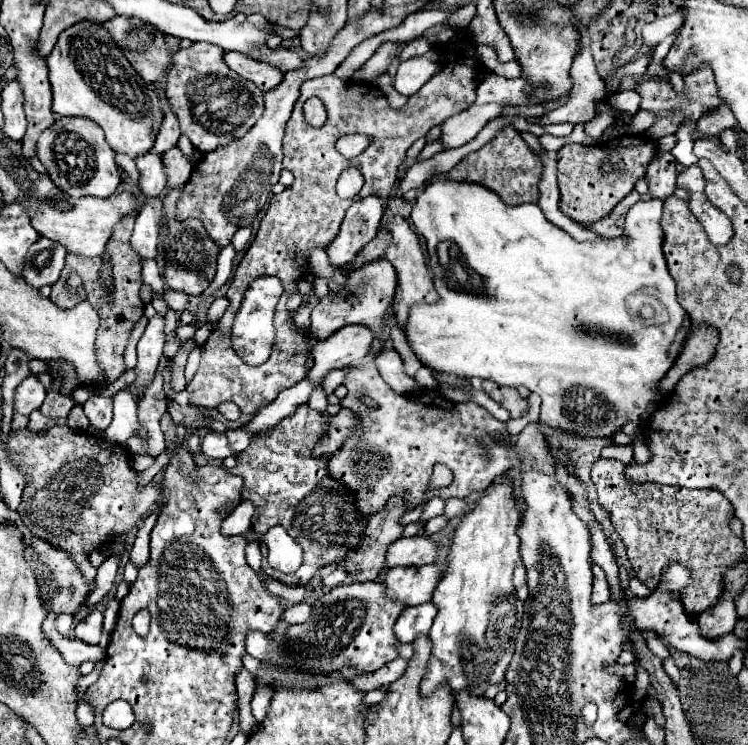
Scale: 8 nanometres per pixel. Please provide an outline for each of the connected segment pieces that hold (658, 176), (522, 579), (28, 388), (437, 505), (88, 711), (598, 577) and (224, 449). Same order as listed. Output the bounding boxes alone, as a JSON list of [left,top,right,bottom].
[[645,151,677,199],[513,561,529,601],[15,375,45,415],[419,499,443,523],[77,701,93,729],[591,565,611,605],[201,433,235,459]]

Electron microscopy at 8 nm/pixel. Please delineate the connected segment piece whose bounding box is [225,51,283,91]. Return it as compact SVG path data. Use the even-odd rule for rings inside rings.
M227 51L225 53L225 63L243 79L253 81L261 91L275 89L283 81L283 73L277 67L271 67L261 61L253 61L243 53Z

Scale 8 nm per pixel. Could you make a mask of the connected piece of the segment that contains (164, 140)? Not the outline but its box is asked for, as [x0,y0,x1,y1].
[153,109,181,153]

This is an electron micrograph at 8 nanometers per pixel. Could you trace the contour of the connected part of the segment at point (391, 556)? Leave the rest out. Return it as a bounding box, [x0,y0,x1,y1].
[381,537,437,575]

